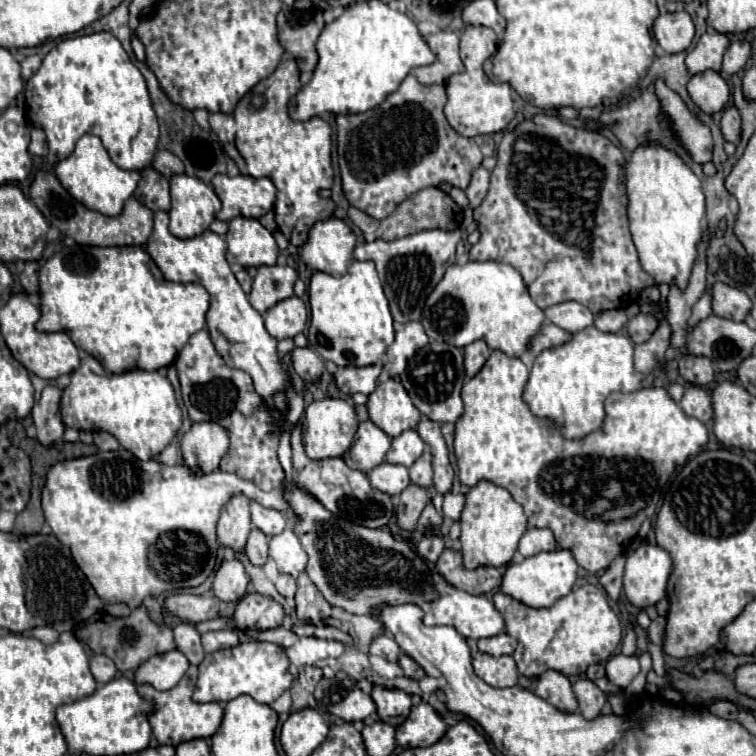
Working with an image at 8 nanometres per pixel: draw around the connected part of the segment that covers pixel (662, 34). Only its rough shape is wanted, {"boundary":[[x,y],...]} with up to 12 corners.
{"boundary":[[686,11],[662,13],[652,25],[666,53],[686,51],[694,23]]}

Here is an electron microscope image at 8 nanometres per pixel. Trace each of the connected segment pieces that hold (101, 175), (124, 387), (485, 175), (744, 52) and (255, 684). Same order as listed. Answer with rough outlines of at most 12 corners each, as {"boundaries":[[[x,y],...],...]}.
{"boundaries":[[[82,135],[56,177],[84,207],[110,217],[140,181]],[[94,373],[62,393],[66,427],[106,431],[142,461],[182,425],[166,377]],[[472,171],[466,195],[470,207],[478,207],[490,187],[490,171]],[[734,41],[724,55],[722,73],[732,77],[750,57],[748,41]],[[244,641],[198,665],[192,699],[270,705],[294,681],[284,647]]]}

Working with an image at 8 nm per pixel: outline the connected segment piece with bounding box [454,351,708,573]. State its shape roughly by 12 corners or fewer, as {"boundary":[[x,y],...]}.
{"boundary":[[494,351],[462,387],[458,477],[508,489],[608,569],[708,429],[666,389],[610,393],[580,441]]}

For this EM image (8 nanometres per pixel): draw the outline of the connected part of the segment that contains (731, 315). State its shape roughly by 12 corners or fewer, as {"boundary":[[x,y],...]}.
{"boundary":[[724,283],[712,289],[718,317],[744,321],[752,303],[748,295]]}

